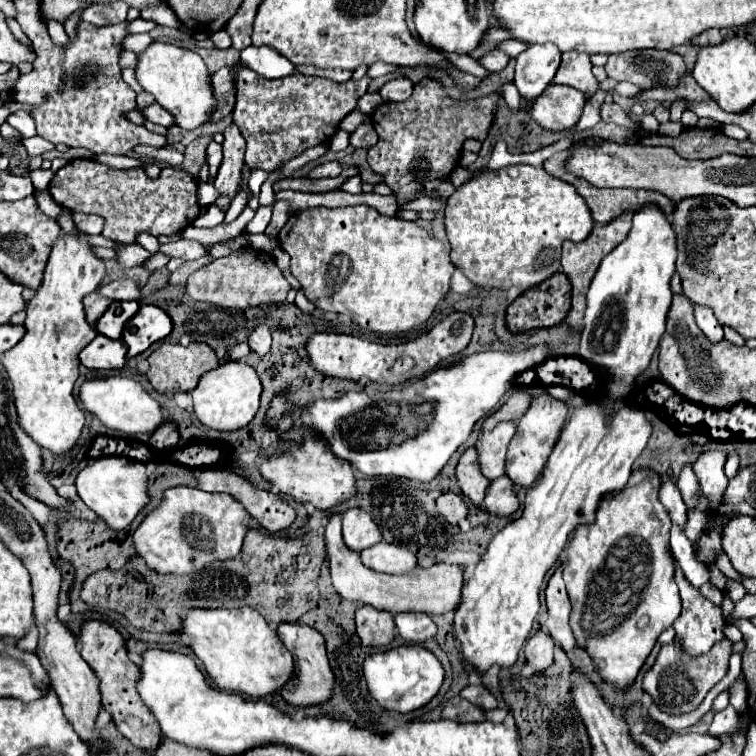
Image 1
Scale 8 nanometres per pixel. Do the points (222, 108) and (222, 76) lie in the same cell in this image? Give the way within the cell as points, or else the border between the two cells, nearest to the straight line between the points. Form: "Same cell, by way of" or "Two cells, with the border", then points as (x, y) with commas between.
Same cell, by way of (218, 92)

